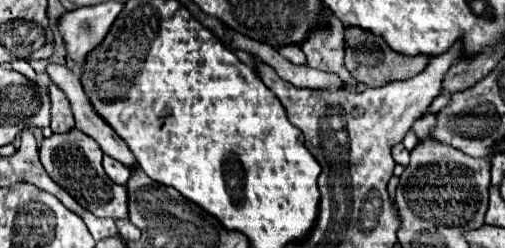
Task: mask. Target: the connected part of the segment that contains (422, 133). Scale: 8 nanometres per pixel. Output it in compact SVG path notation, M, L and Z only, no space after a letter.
M428 114L428 116L424 116L424 118L418 118L418 120L414 122L412 130L416 132L418 140L430 140L428 132L430 132L430 128L434 128L434 124L436 124L436 116L434 116L434 114Z

